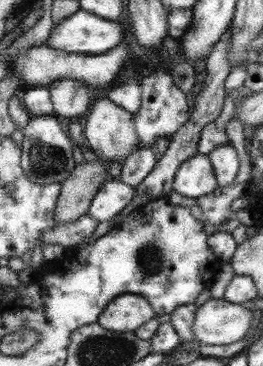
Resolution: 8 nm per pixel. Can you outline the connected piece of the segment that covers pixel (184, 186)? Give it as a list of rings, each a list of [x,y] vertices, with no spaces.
[[[195,153],[179,164],[172,182],[172,190],[183,197],[200,198],[217,187],[212,162],[205,154]]]

